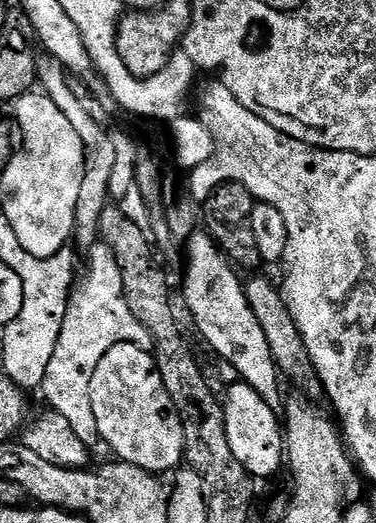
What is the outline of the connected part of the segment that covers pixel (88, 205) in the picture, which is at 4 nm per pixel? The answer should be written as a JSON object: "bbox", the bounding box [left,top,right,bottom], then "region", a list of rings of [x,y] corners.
{"bbox":[38,57,116,245],"region":[[[43,57],[39,59],[38,82],[43,83],[42,90],[65,113],[69,125],[77,129],[77,137],[81,137],[81,145],[85,153],[85,177],[81,177],[81,194],[77,197],[77,213],[75,214],[74,242],[91,245],[100,238],[99,222],[102,211],[109,206],[109,177],[112,176],[113,165],[116,164],[116,153],[113,150],[112,139],[107,127],[99,124],[99,119],[79,100],[77,92],[71,88],[68,72],[55,58]]]}

